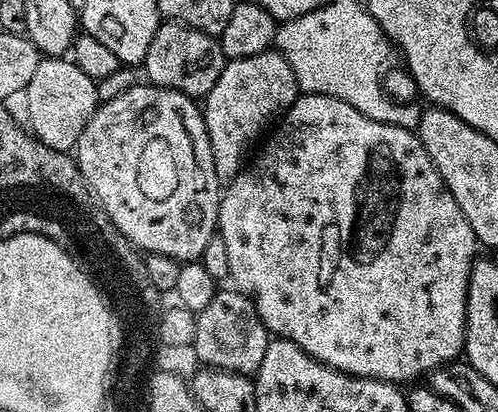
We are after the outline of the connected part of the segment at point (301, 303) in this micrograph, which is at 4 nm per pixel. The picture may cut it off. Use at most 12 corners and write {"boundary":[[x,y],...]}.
{"boundary":[[302,93],[225,186],[275,338],[414,383],[476,260],[417,132]]}

